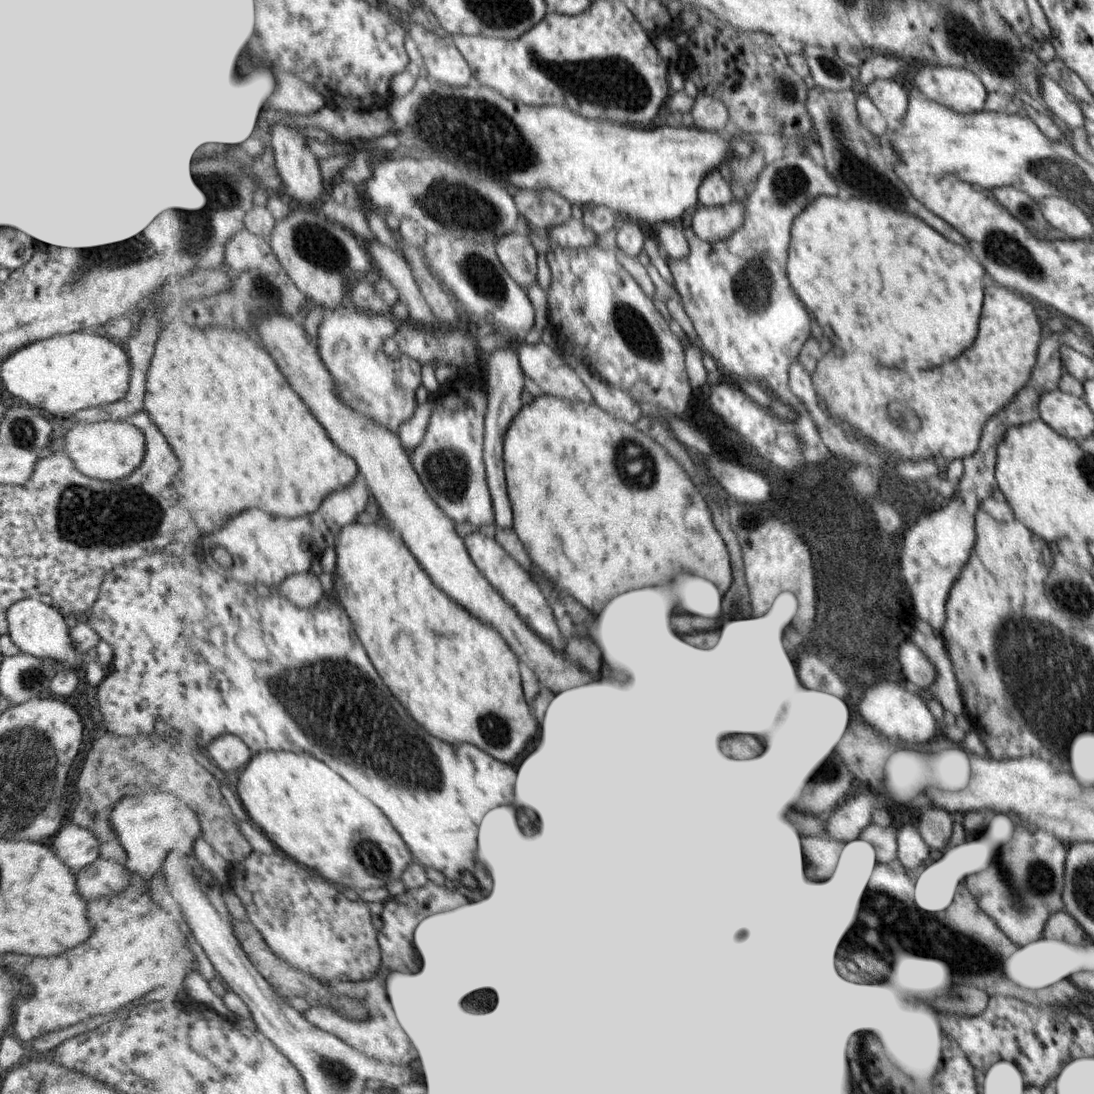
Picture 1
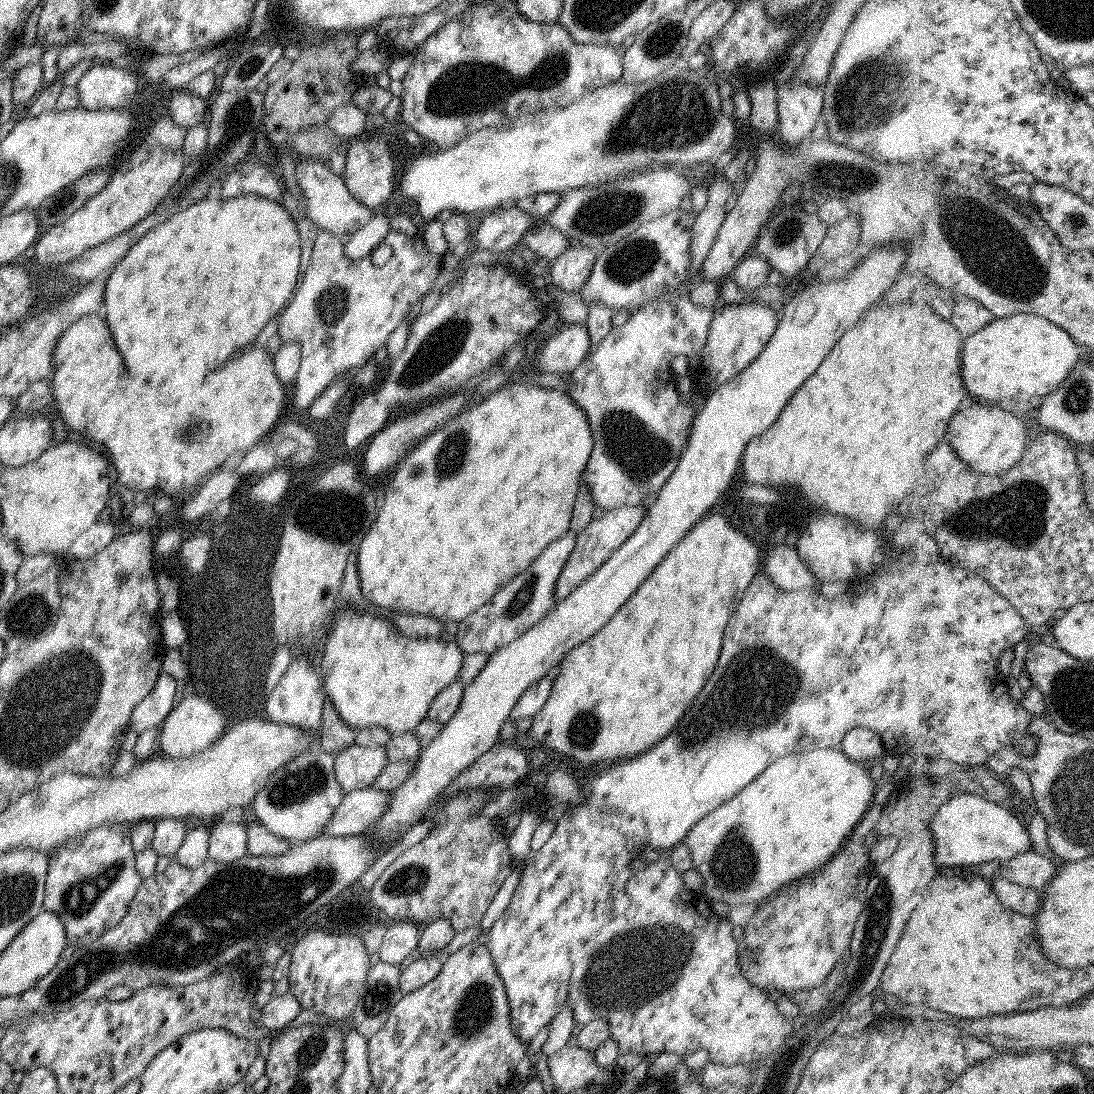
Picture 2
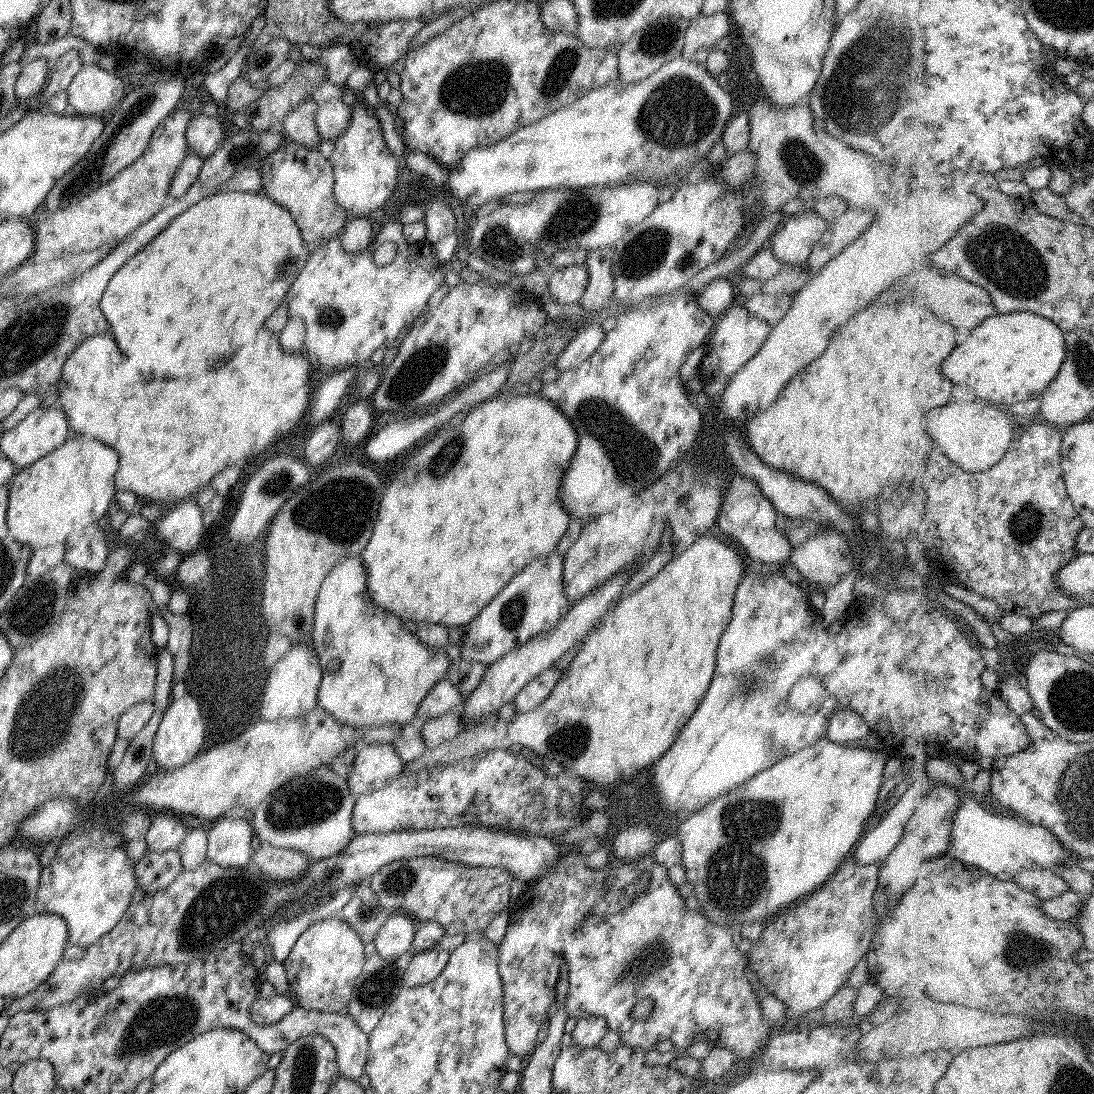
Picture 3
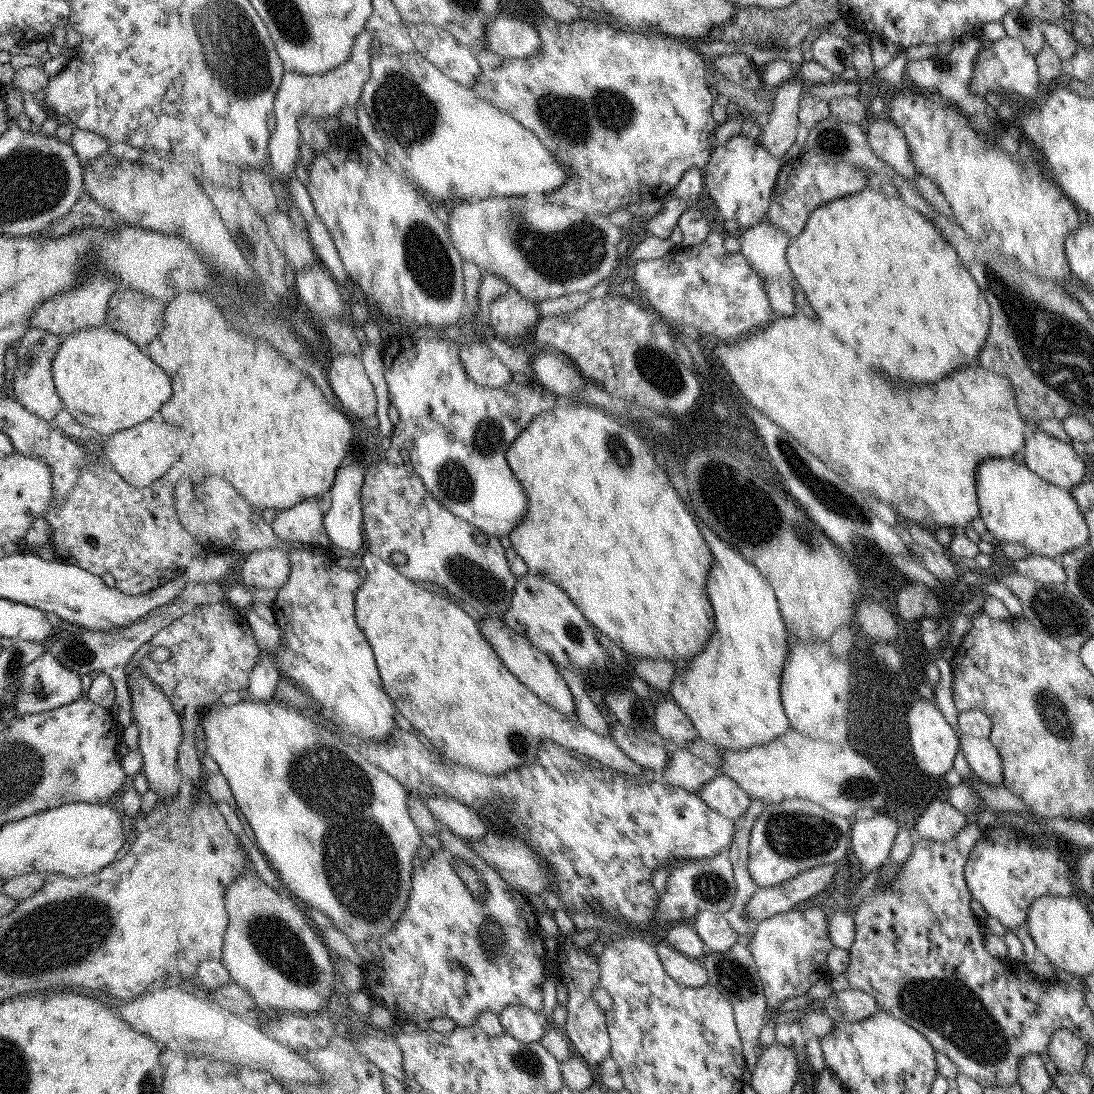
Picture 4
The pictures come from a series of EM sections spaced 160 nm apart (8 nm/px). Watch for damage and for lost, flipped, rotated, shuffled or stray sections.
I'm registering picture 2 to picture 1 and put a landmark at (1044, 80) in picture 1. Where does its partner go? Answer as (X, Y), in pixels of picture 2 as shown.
(32, 75)

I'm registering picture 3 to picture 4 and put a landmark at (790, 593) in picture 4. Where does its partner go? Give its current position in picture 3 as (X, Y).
(301, 576)

